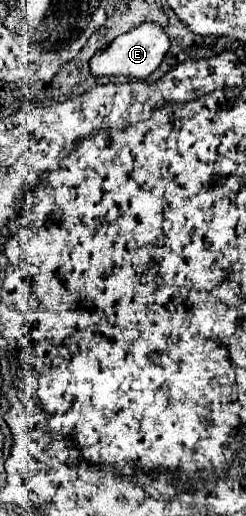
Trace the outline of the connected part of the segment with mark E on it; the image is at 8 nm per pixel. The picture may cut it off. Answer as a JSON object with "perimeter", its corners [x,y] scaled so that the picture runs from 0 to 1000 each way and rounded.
{"perimeter":[[[606,41],[606,45],[549,52],[524,64],[484,68],[459,83],[443,83],[435,95],[394,99],[378,114],[362,118],[362,134],[370,134],[370,145],[386,149],[508,145],[508,149],[549,149],[549,153],[598,153],[654,126],[687,91],[695,91],[695,79],[687,79],[679,60],[654,48]]]}

